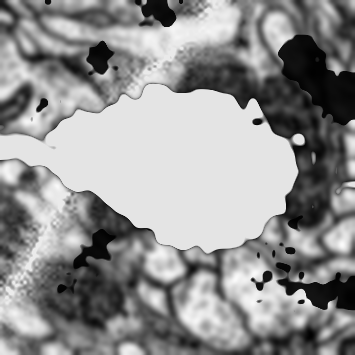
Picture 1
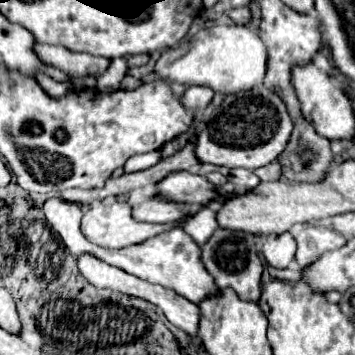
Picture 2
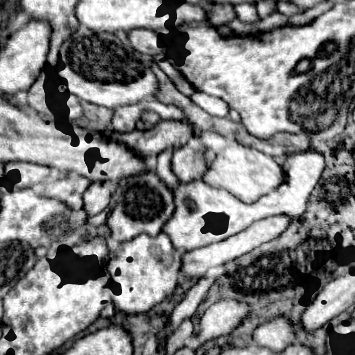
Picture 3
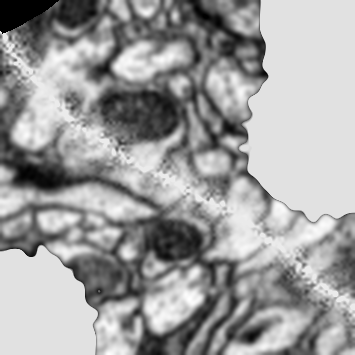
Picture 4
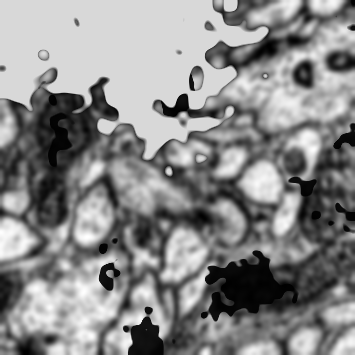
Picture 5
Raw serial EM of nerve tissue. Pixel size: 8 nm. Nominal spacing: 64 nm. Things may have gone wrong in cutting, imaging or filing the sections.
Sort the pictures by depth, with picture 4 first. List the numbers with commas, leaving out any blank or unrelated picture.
4, 3, 2, 5, 1

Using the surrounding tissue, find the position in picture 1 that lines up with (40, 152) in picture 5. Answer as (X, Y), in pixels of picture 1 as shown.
(313, 139)

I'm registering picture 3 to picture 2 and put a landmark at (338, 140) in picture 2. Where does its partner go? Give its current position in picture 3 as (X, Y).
(16, 85)

